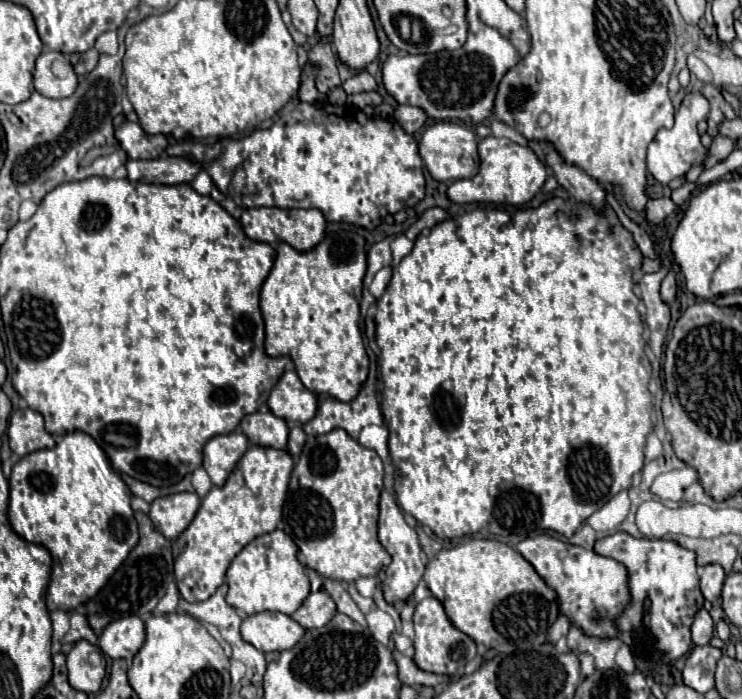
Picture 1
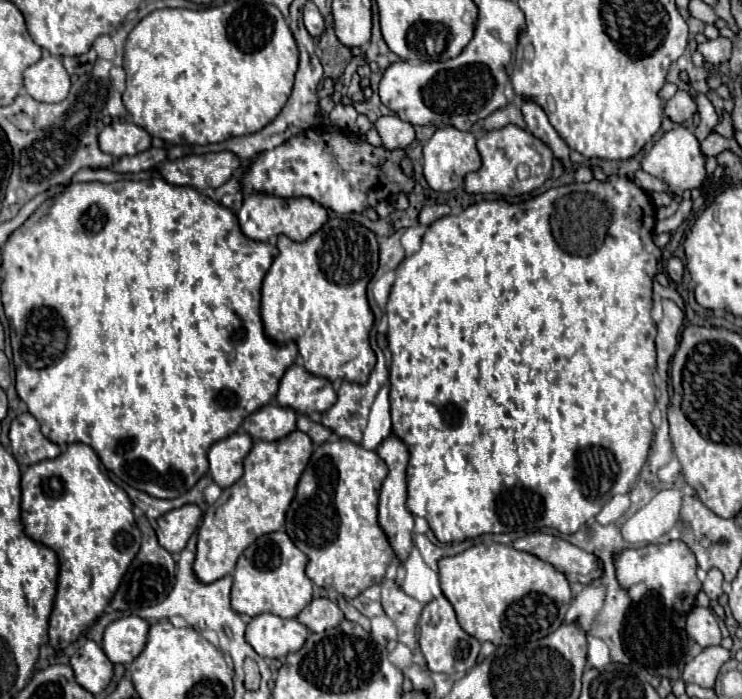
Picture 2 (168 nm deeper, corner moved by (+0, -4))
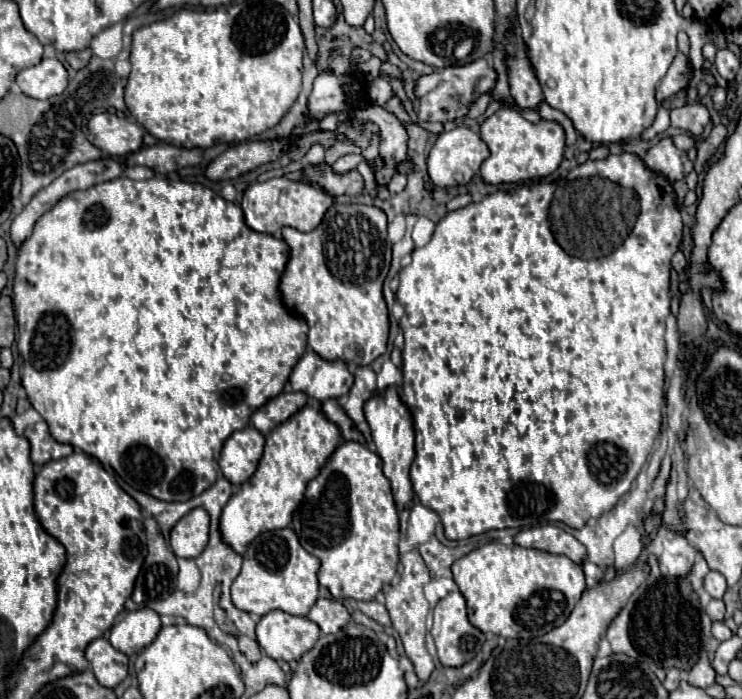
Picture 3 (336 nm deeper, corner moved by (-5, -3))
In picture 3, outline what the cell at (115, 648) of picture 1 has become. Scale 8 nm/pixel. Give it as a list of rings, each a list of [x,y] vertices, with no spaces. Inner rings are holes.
[[[153,609],[129,611],[113,623],[109,641],[117,651],[125,655],[137,655],[157,637],[159,629],[161,621]]]

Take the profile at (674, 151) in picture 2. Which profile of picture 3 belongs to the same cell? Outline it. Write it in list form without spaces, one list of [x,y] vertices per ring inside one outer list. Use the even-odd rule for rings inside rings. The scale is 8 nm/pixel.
[[[661,137],[653,147],[649,147],[643,163],[651,171],[665,175],[669,181],[681,181],[693,171],[693,161],[687,151],[677,149],[671,137]]]

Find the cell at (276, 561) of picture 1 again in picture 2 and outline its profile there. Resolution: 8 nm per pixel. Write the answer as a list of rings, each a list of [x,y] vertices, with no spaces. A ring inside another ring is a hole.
[[[284,530],[260,536],[238,558],[230,592],[232,608],[248,616],[270,612],[280,618],[296,618],[312,600],[312,582],[304,572],[306,564],[308,556],[292,544]]]

